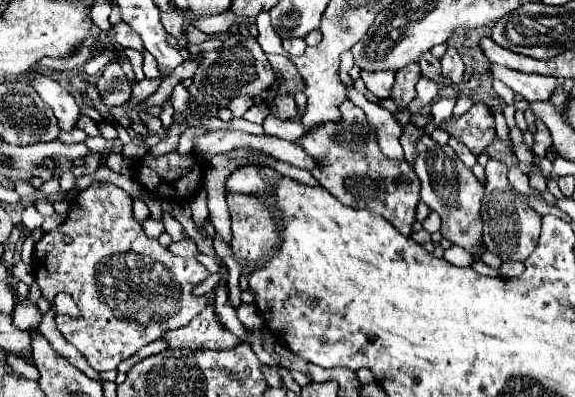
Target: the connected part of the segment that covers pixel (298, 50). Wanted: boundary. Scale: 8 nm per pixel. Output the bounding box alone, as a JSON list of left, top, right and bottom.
[282,37,306,55]

